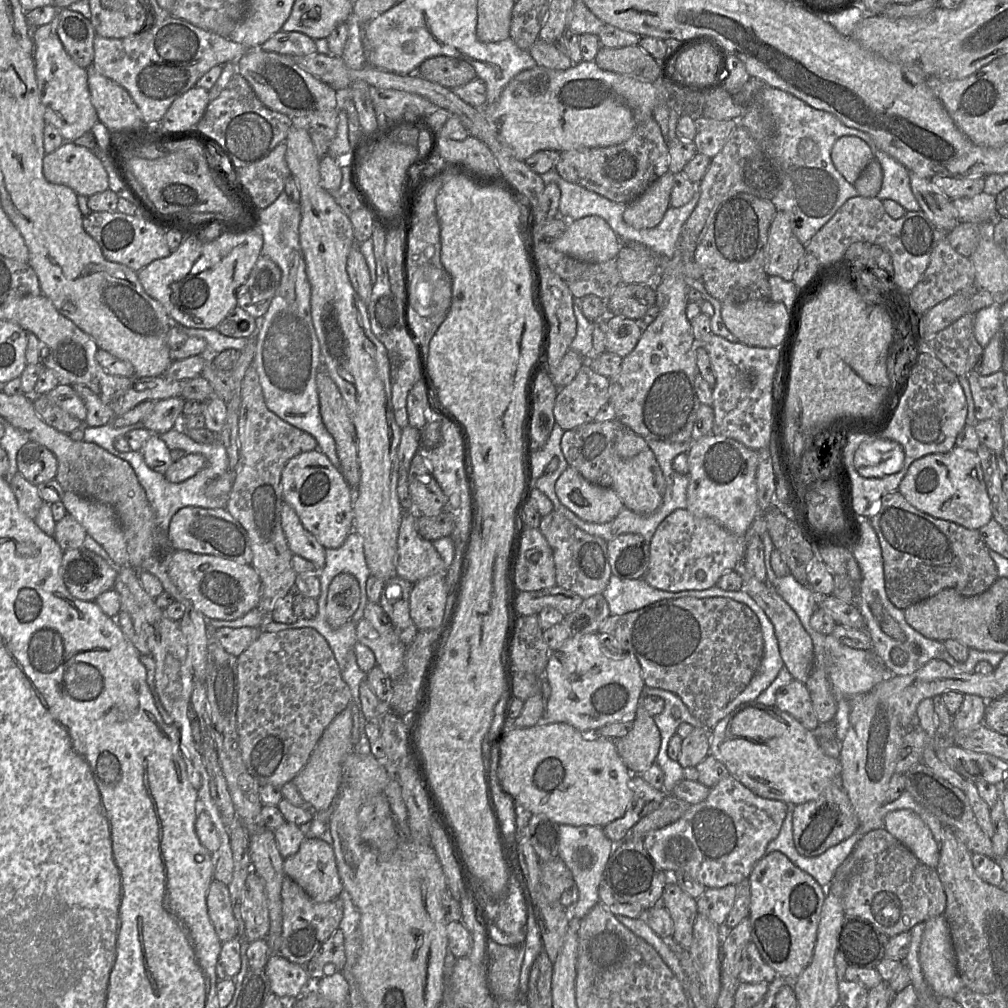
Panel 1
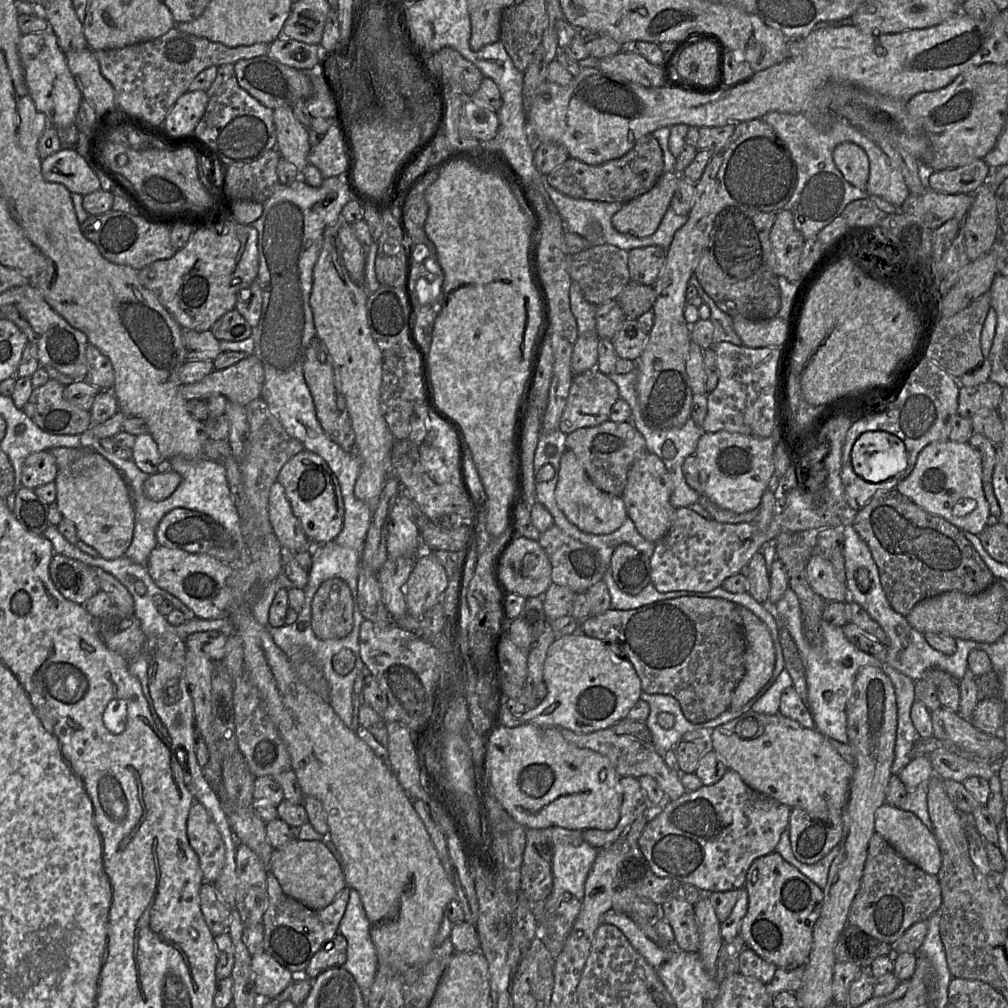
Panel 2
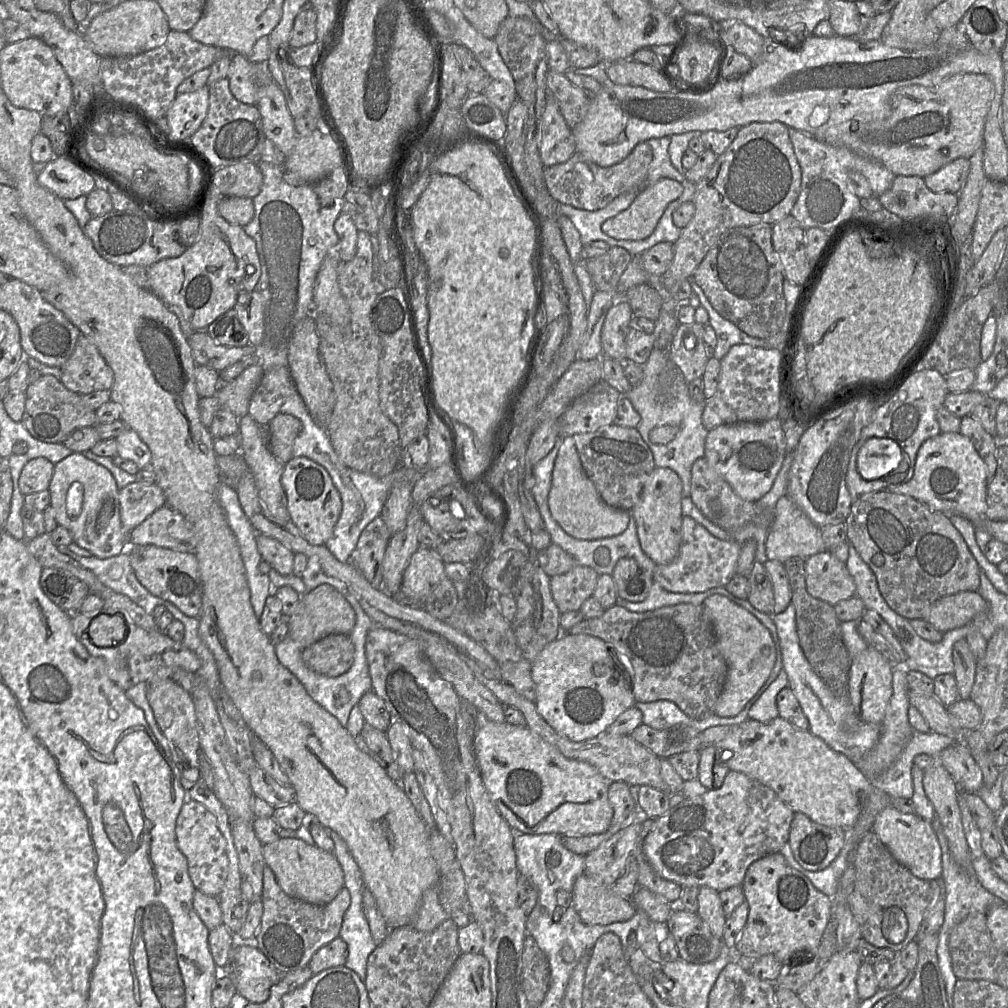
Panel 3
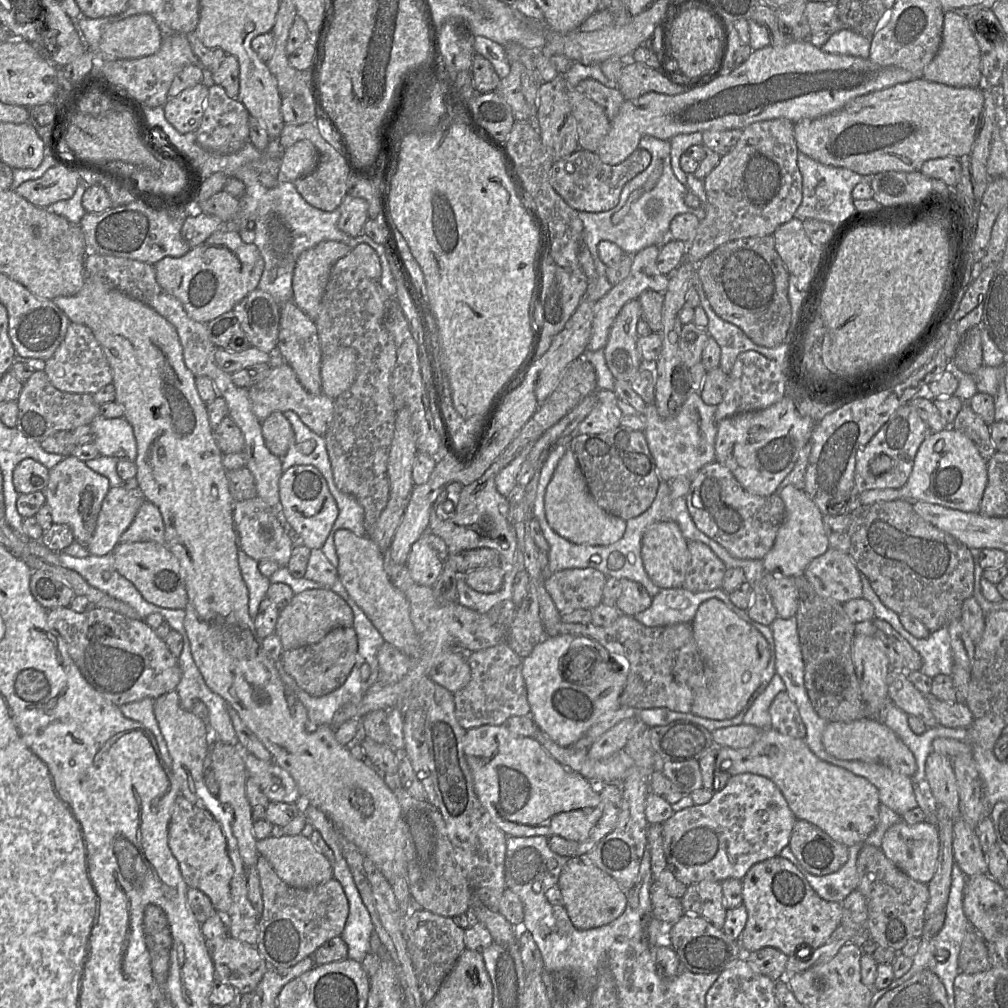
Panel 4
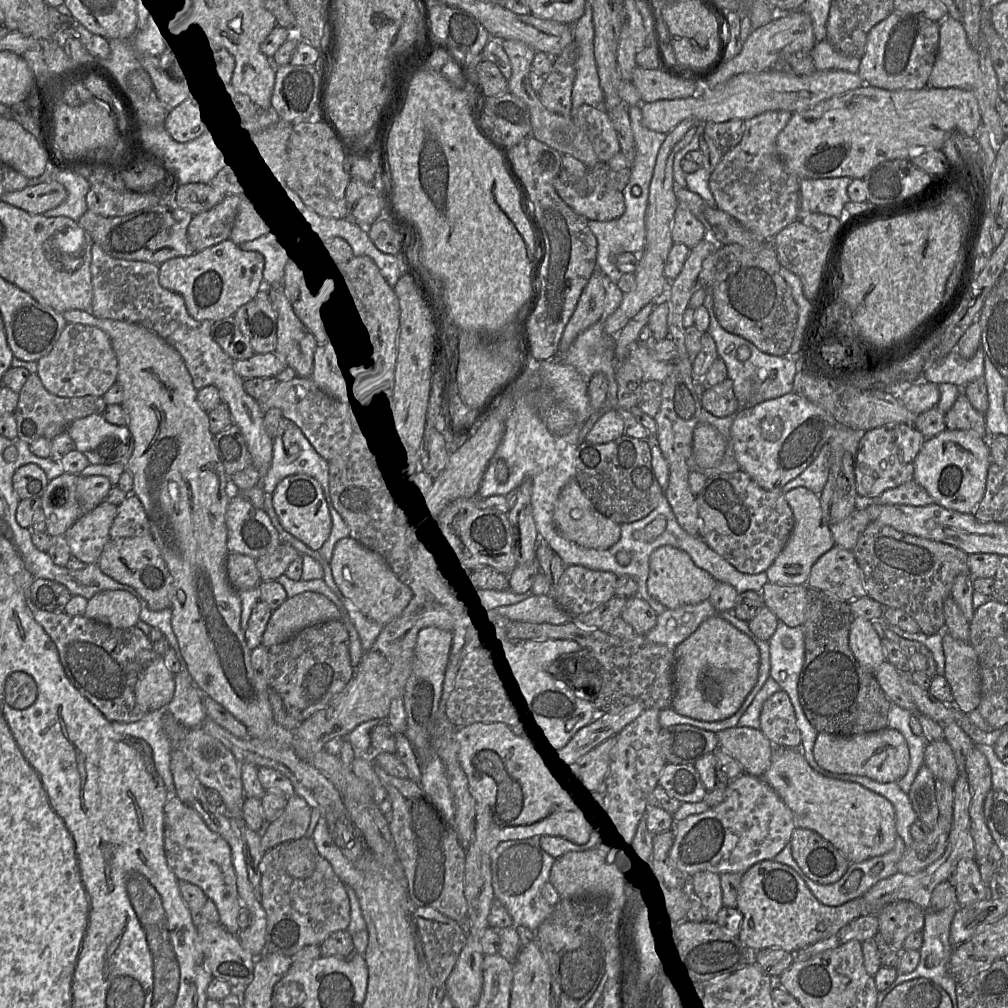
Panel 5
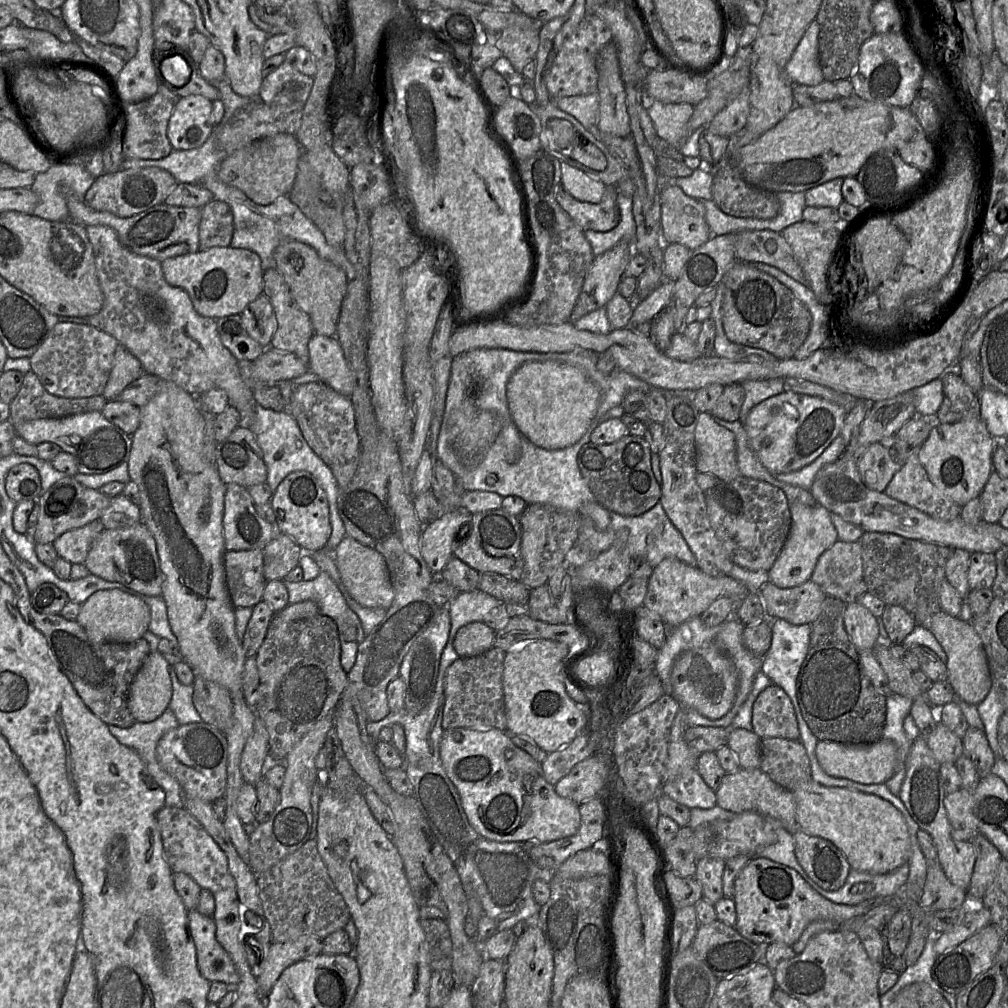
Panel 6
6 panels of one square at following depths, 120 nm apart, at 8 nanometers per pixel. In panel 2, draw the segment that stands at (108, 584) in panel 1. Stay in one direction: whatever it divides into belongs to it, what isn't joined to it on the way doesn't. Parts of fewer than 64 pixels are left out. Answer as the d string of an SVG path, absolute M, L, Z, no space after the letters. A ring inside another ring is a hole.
M54 554L49 565L50 577L66 599L84 605L100 591L94 567L61 554Z

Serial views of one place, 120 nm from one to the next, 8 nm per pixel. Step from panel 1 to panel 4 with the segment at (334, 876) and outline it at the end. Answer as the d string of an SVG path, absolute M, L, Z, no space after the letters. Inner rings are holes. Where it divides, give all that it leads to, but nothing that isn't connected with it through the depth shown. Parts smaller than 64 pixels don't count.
M302 835L269 836L257 841L257 850L259 855L270 862L278 877L289 886L311 888L333 878L332 864L315 848L310 838Z

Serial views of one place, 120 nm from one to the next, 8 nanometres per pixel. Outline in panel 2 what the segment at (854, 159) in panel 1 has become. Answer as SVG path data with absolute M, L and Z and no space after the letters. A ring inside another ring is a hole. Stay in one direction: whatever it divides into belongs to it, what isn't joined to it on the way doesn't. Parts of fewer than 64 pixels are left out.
M842 142L833 151L833 160L851 185L866 189L870 164L867 153L853 142Z

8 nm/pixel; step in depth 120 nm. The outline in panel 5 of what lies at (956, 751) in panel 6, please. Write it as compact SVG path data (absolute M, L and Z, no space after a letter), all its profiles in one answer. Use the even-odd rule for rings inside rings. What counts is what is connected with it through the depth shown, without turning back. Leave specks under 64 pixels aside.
M945 739L926 744L924 764L931 770L935 779L943 780L954 786L959 769L952 748Z

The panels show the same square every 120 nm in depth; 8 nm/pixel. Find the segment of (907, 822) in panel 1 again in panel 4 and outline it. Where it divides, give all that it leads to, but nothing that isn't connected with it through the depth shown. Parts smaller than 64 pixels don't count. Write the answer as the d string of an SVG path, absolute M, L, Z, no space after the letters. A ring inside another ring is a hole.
M900 820L884 834L881 849L885 856L911 878L929 883L935 874L939 856L939 834L935 823L924 821L909 825Z

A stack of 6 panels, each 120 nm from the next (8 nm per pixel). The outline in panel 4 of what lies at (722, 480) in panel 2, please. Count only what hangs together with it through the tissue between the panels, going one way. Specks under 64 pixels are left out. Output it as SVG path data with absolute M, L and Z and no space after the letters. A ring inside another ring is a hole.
M784 397L769 408L736 414L720 421L715 440L716 461L727 467L748 492L770 496L793 470L814 428L814 421L801 415L790 397Z

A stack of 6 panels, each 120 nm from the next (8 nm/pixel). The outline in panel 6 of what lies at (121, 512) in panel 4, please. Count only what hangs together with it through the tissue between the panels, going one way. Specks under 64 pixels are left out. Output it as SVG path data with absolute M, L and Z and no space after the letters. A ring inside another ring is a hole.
M94 520L81 528L63 533L51 544L66 561L83 564L94 539L103 529L100 520Z

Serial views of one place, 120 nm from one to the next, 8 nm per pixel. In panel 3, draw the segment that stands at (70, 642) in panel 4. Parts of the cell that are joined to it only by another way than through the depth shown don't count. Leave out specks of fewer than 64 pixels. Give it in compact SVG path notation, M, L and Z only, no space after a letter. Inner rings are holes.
M105 607L89 613L72 612L71 622L73 632L79 642L91 656L103 660L108 678L124 691L140 682L149 683L158 679L171 678L172 670L177 668L196 673L201 666L201 660L197 654L182 642L175 642L165 632L148 632L142 629L134 623L127 612L124 614L120 610ZM101 614L118 615L124 619L126 623L125 639L119 645L98 647L90 640L88 636L89 625L94 618Z

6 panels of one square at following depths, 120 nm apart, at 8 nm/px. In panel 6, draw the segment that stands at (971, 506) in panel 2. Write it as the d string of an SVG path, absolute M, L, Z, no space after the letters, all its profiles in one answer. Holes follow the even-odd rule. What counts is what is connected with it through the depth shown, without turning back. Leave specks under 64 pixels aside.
M981 418L956 423L939 423L932 428L921 445L919 460L929 479L947 497L964 506L982 493L993 468L996 439L989 433Z

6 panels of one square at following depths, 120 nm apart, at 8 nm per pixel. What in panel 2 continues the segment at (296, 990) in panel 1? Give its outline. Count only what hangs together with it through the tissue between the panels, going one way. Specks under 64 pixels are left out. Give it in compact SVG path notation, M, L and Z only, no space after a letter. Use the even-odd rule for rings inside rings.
M266 952L252 955L251 968L258 997L265 1000L277 997L293 981L293 974Z

